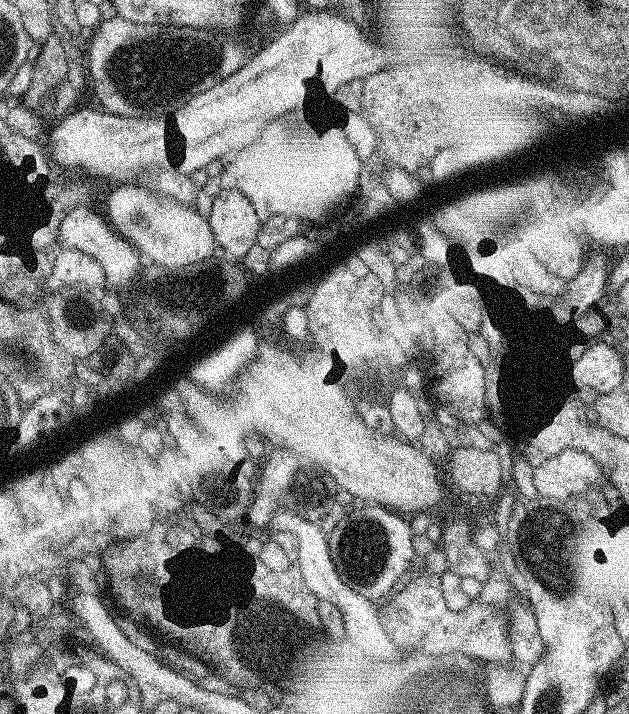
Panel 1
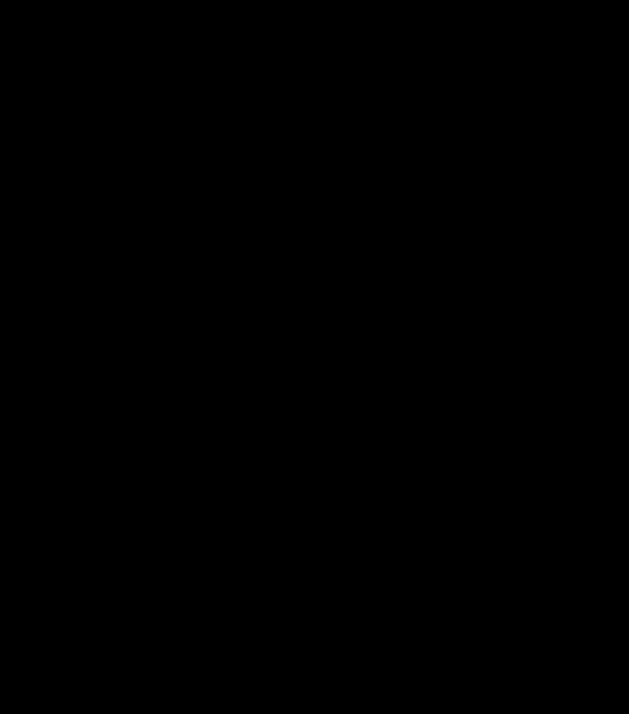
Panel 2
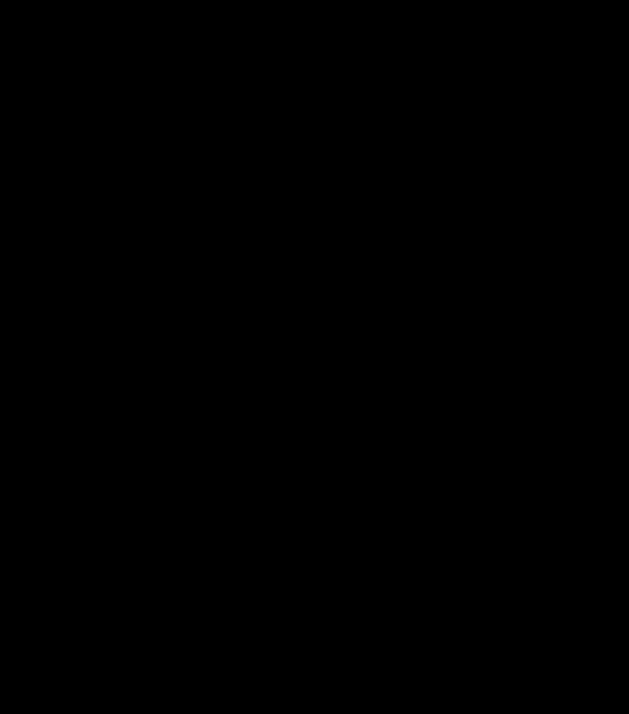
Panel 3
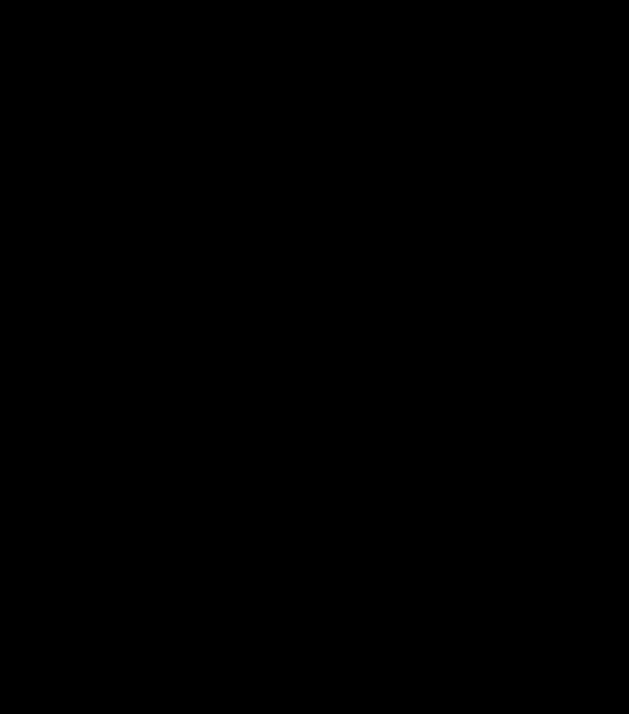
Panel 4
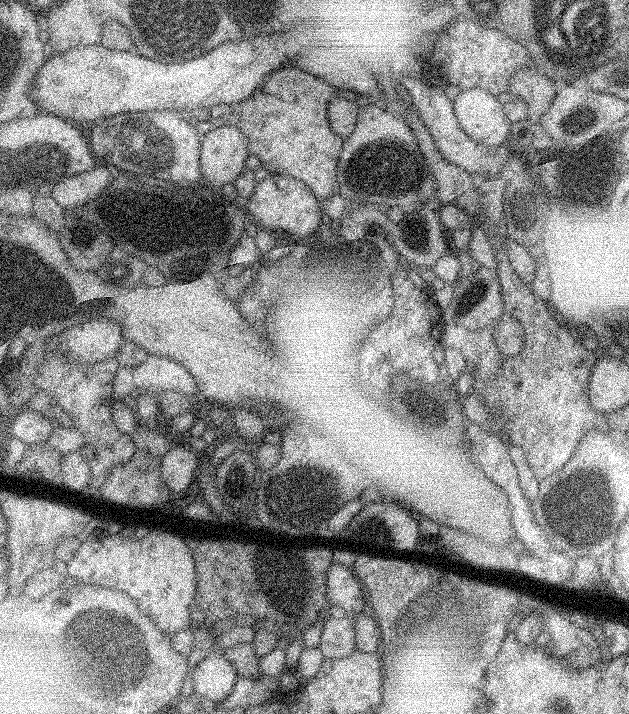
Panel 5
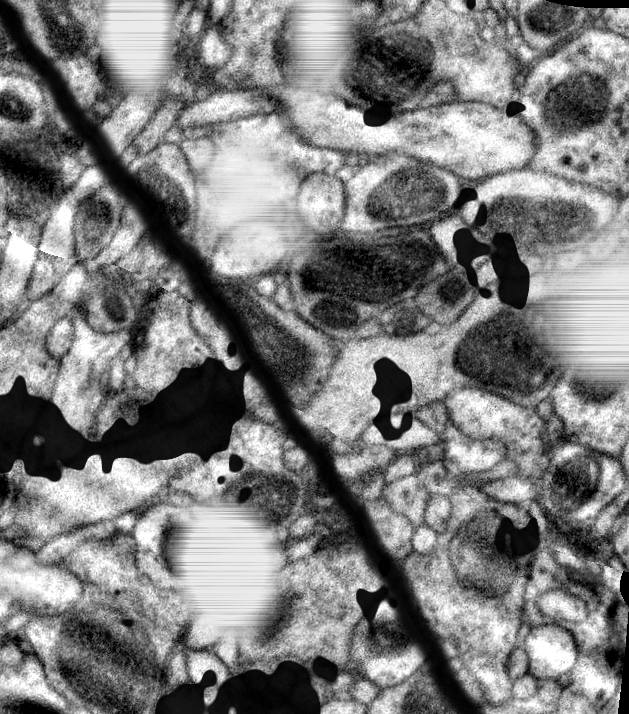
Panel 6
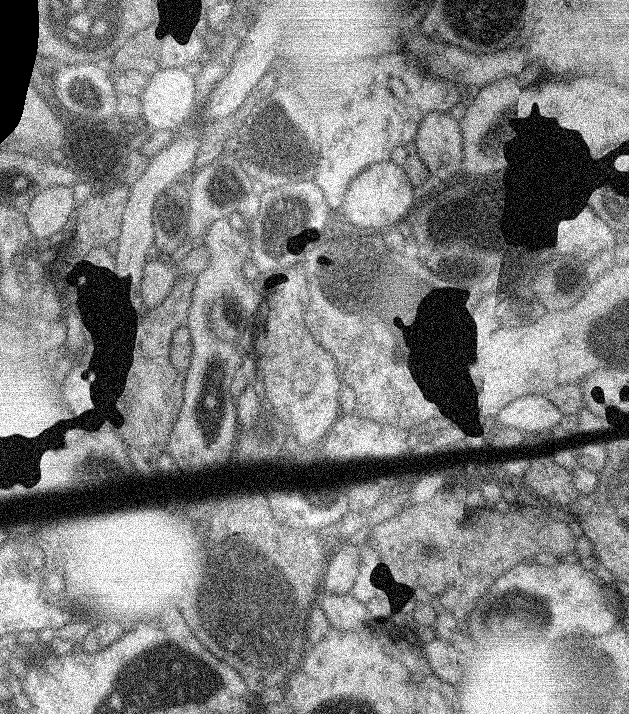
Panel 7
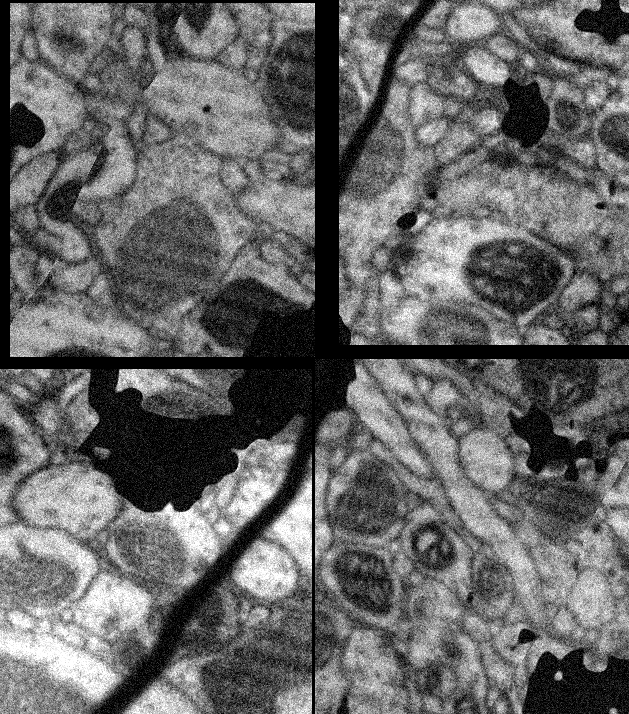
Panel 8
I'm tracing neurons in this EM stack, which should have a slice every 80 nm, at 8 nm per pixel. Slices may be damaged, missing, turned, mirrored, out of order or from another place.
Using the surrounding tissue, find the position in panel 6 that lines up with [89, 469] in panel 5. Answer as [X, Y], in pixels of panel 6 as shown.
[430, 512]

